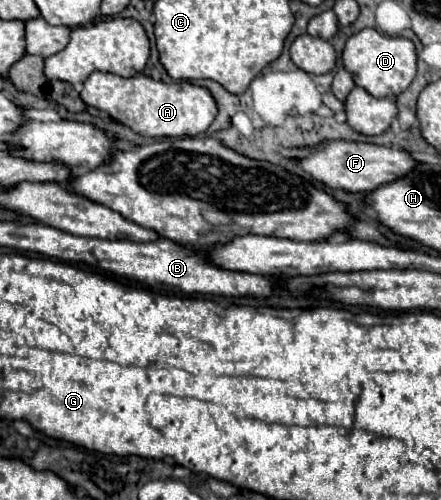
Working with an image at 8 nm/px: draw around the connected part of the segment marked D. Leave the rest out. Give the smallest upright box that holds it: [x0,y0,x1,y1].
[343,29,417,99]

